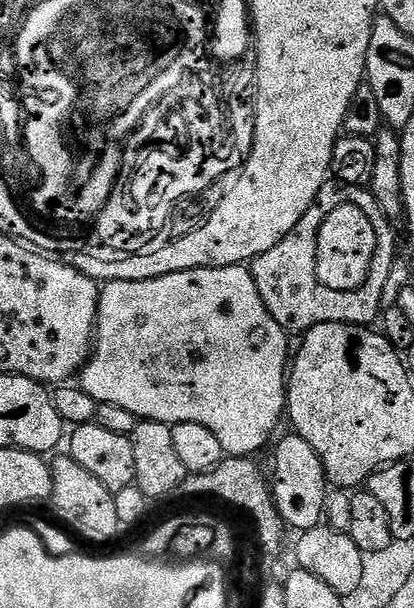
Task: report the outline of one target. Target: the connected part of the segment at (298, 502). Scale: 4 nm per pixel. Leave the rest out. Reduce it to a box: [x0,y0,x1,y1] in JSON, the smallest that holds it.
[271,432,330,531]

